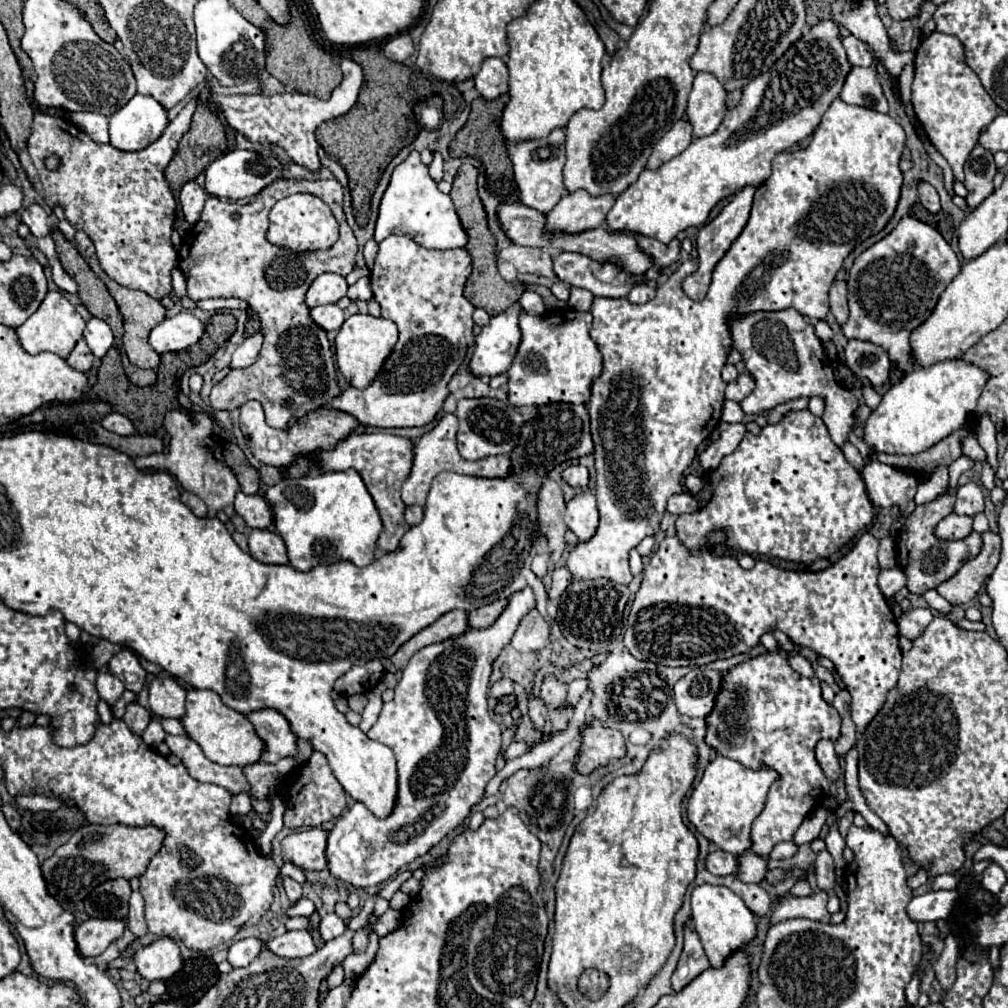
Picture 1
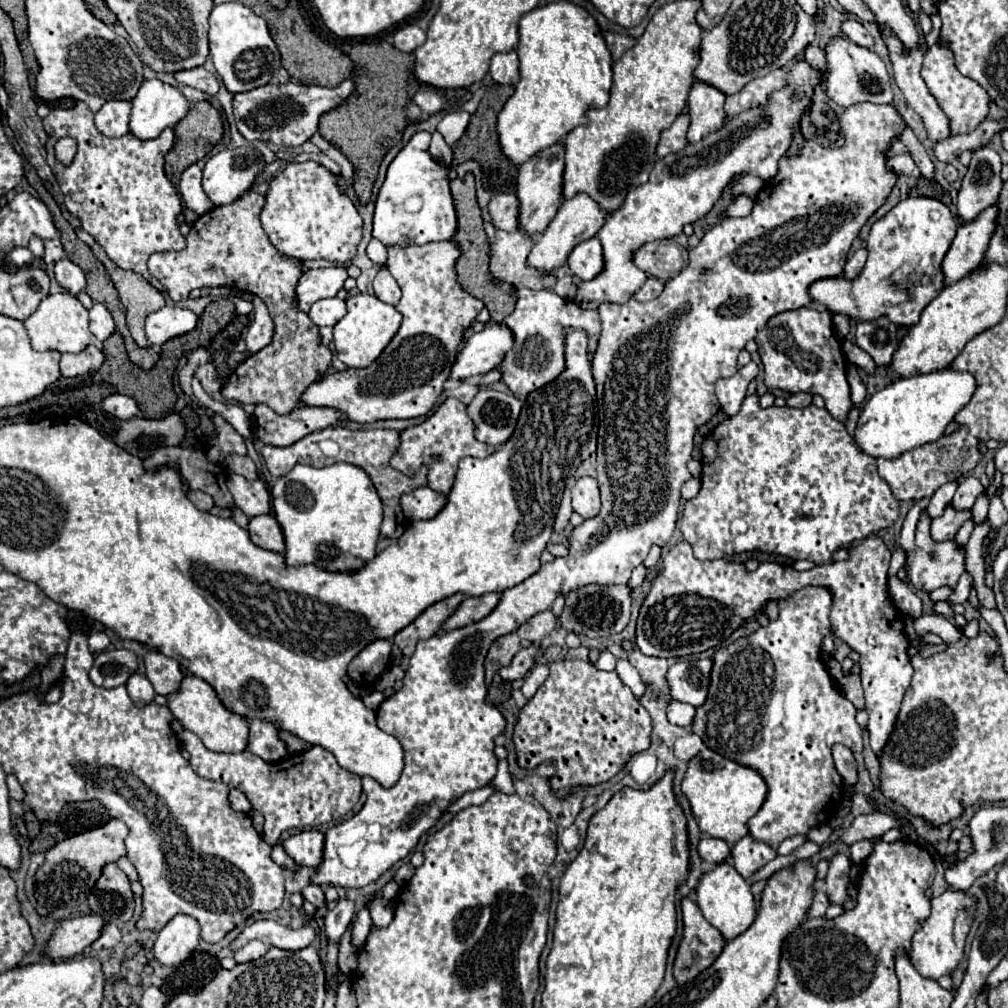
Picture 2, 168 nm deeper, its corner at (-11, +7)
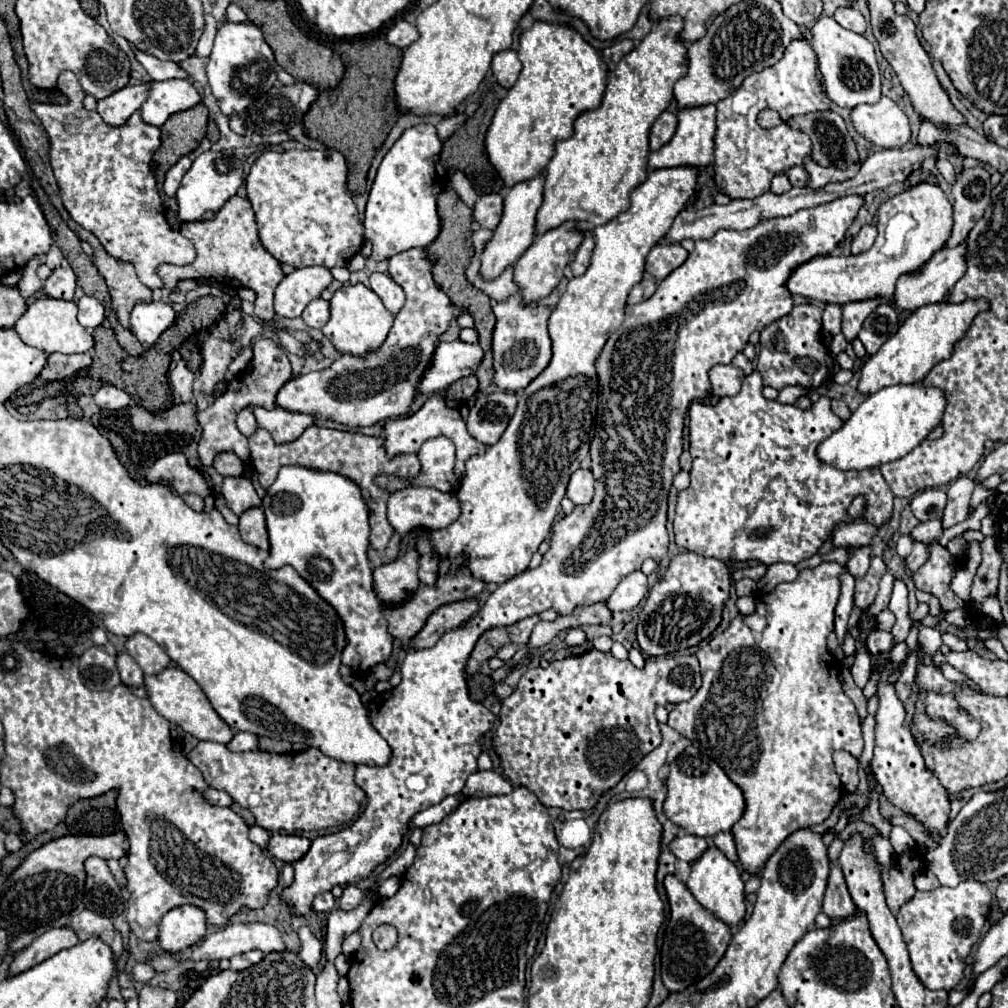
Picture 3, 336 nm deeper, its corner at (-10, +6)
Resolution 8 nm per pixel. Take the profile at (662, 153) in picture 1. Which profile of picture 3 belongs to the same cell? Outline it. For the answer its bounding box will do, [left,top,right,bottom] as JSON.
[649,112,677,150]

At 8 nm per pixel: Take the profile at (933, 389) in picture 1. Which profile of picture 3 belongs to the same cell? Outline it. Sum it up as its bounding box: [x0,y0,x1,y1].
[815,384,945,470]

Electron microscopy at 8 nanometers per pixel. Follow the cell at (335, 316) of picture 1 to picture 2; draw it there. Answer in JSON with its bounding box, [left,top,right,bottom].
[308,297,346,327]

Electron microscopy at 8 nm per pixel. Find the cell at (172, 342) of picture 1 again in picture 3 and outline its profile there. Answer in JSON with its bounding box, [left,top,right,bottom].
[131,302,177,348]

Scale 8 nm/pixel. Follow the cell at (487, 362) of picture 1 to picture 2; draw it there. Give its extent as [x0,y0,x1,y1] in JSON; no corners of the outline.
[452,321,514,379]

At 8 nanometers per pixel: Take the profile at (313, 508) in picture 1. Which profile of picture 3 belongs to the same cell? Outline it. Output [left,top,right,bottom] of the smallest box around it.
[263,466,393,674]

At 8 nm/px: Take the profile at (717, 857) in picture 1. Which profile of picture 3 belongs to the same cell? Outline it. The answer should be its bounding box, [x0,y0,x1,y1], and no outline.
[669,834,707,862]

